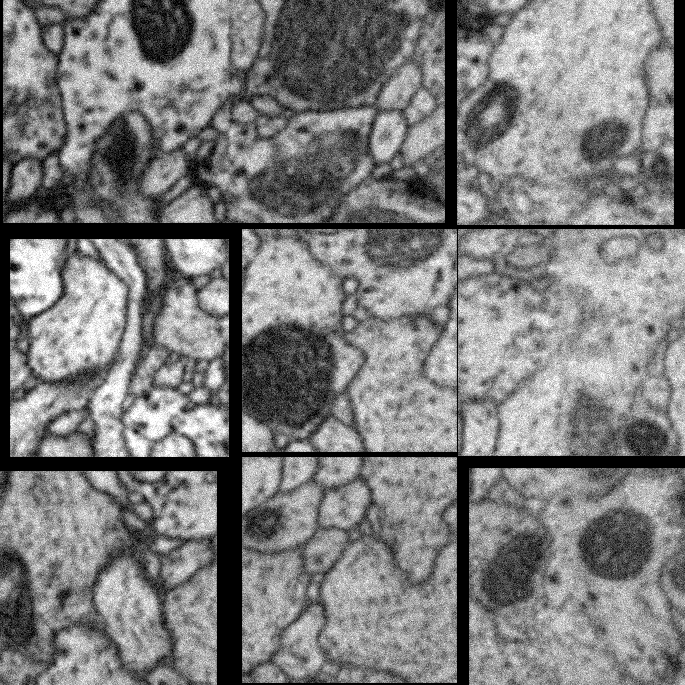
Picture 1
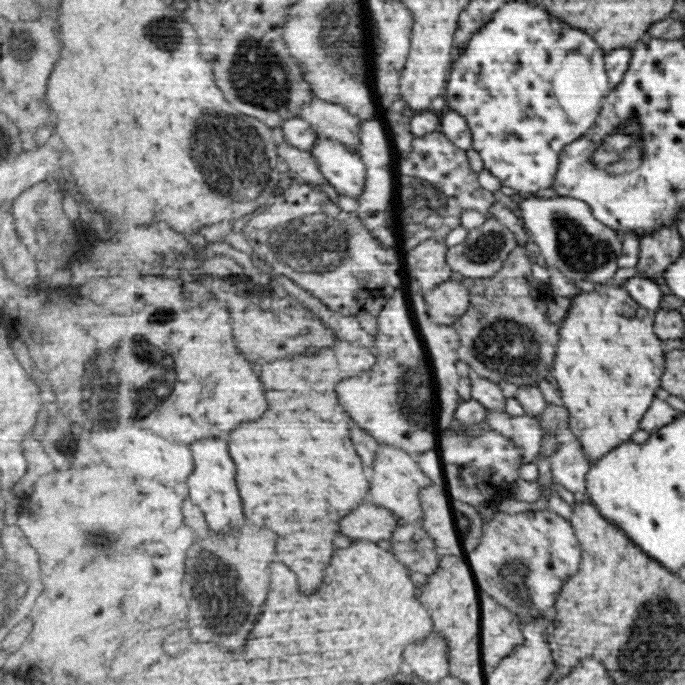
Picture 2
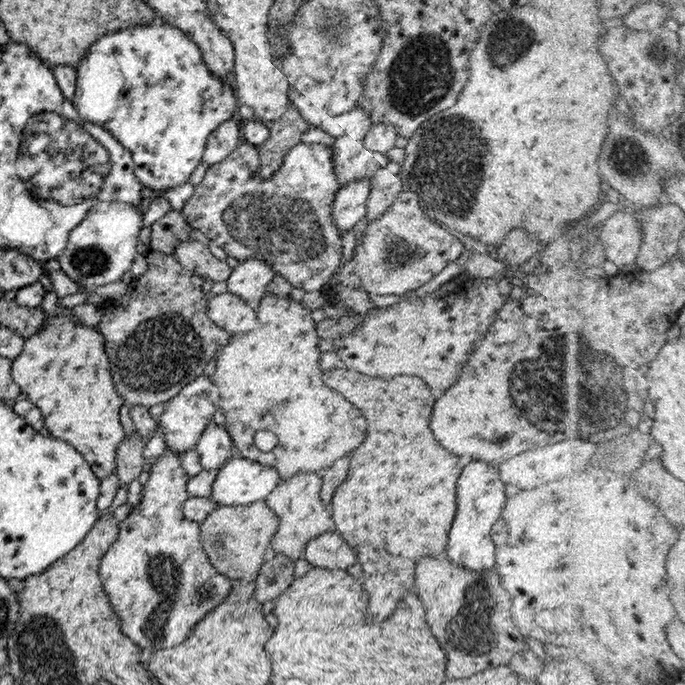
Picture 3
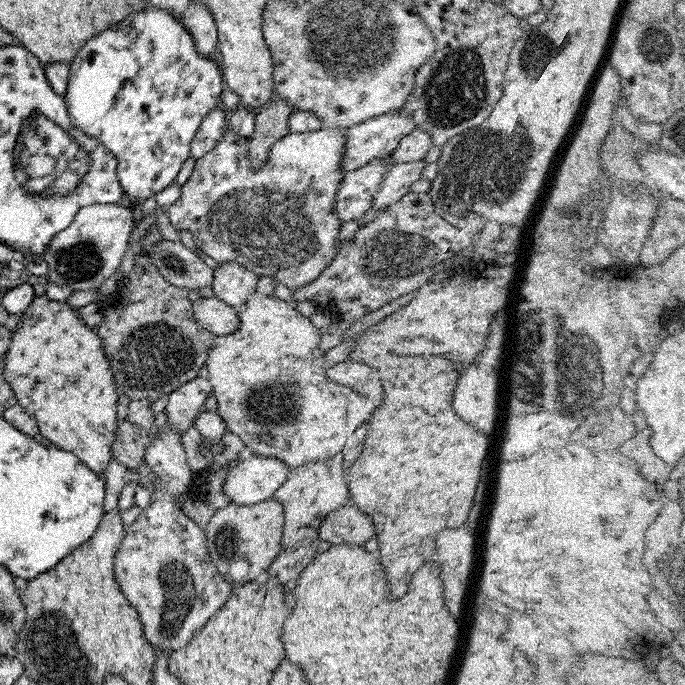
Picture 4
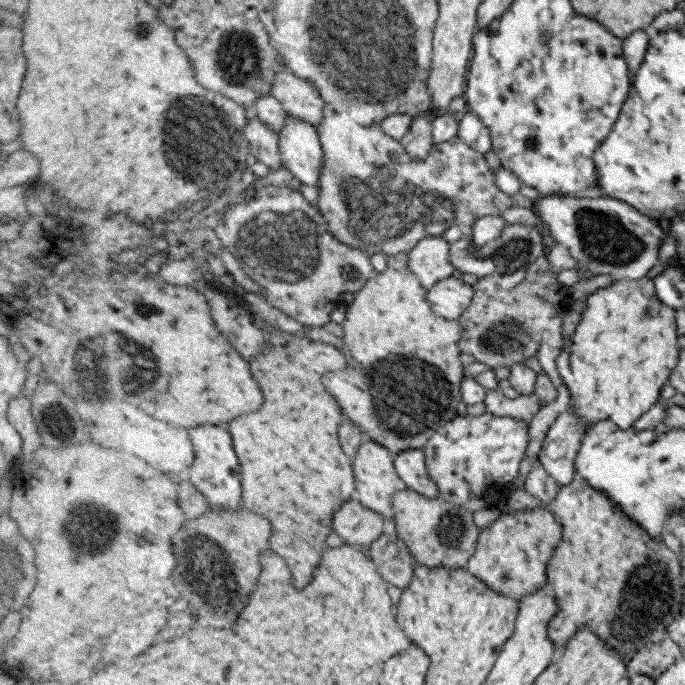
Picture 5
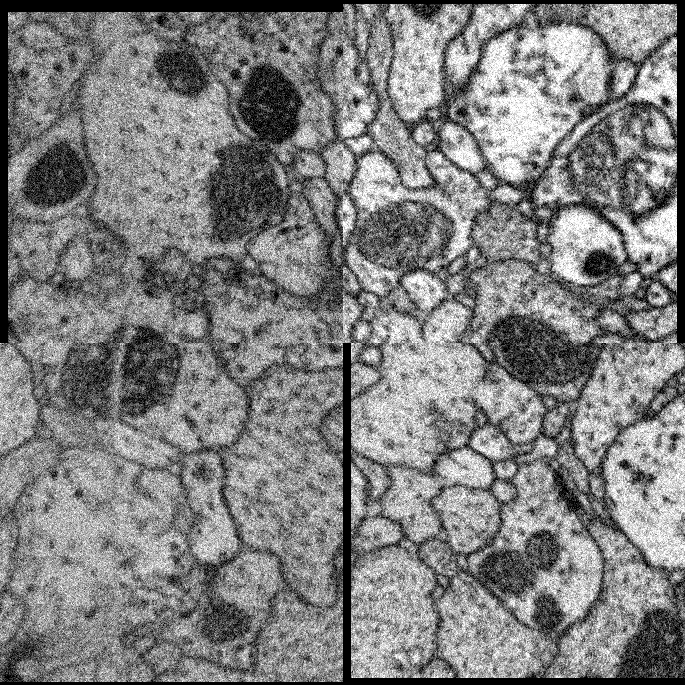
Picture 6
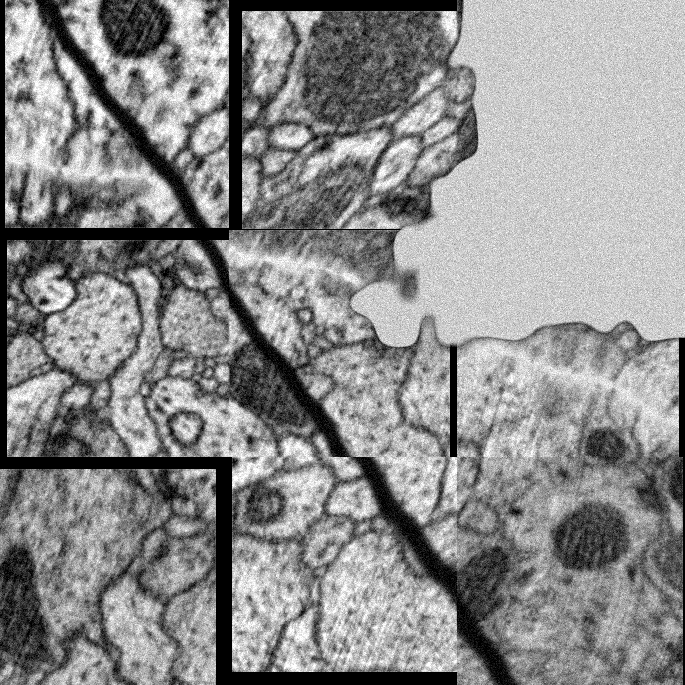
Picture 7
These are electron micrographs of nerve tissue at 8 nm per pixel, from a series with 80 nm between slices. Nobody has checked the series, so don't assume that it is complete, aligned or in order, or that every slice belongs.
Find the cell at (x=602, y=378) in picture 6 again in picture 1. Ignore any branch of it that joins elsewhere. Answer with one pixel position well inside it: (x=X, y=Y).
(x=79, y=335)

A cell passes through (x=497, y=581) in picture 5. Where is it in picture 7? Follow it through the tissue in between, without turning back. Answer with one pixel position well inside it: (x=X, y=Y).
(x=184, y=563)

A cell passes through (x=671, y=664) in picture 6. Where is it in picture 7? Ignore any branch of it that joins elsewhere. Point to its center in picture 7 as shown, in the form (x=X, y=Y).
(x=46, y=566)

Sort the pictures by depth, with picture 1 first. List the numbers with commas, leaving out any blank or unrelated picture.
1, 7, 5, 2, 4, 3, 6

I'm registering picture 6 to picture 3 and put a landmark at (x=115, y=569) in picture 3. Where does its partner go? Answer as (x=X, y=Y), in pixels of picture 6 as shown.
(x=584, y=554)

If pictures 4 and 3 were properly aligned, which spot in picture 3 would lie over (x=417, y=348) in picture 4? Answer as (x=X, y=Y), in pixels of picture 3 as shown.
(x=401, y=367)

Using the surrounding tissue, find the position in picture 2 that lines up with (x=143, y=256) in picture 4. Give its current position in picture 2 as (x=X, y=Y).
(x=516, y=245)

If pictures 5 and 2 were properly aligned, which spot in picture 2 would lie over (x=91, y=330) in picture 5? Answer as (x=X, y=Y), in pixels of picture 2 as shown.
(x=110, y=343)

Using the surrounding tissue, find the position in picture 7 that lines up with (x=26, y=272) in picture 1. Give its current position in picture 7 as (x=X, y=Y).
(x=44, y=279)

